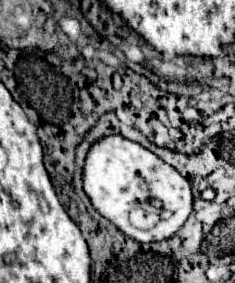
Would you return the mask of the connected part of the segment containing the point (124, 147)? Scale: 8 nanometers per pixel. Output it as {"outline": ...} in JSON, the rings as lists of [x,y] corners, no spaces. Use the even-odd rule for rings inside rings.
{"outline":[[[123,135],[101,137],[89,147],[83,165],[83,189],[93,207],[105,219],[109,219],[119,231],[139,243],[161,241],[175,235],[179,227],[187,221],[193,203],[191,185],[177,169],[161,161],[155,153],[141,147],[139,143],[125,139]],[[139,201],[155,201],[161,209],[169,209],[171,215],[167,219],[161,219],[151,229],[137,229],[131,225],[129,213]]]}

